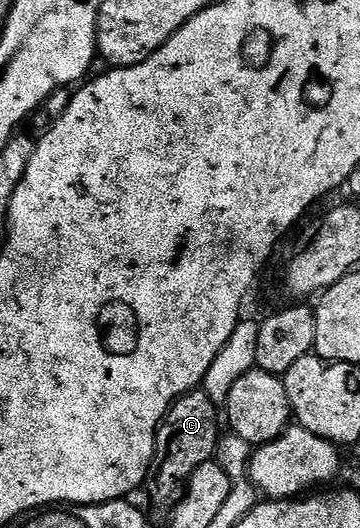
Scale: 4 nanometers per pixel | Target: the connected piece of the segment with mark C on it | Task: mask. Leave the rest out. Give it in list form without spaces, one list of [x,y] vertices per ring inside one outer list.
[[[202,387],[186,392],[184,396],[173,402],[173,406],[164,414],[159,424],[155,435],[151,470],[147,473],[145,493],[147,492],[153,507],[174,509],[187,487],[187,481],[197,470],[197,466],[212,463],[220,447],[218,446],[219,420],[221,424],[220,409]]]

